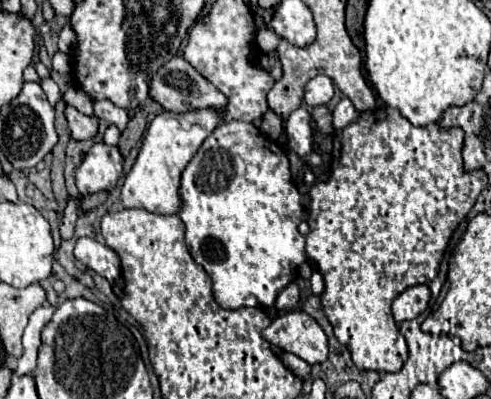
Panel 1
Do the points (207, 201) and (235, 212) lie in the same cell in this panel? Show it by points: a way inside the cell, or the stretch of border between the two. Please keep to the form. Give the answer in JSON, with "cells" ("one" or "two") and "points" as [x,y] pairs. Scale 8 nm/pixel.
{"cells":"one","points":[[221,206]]}

